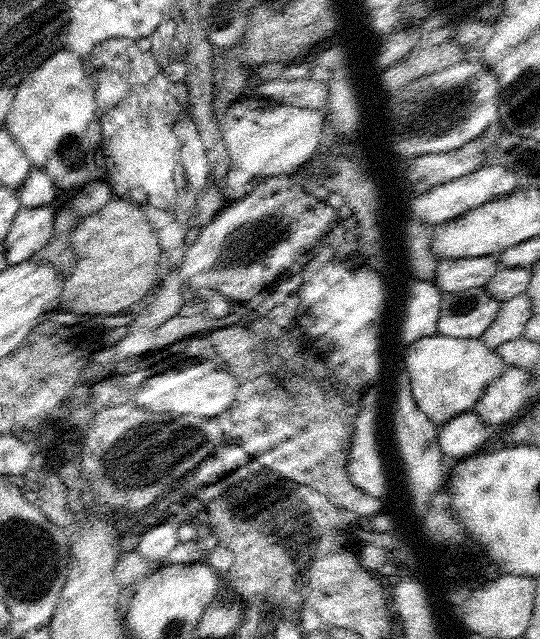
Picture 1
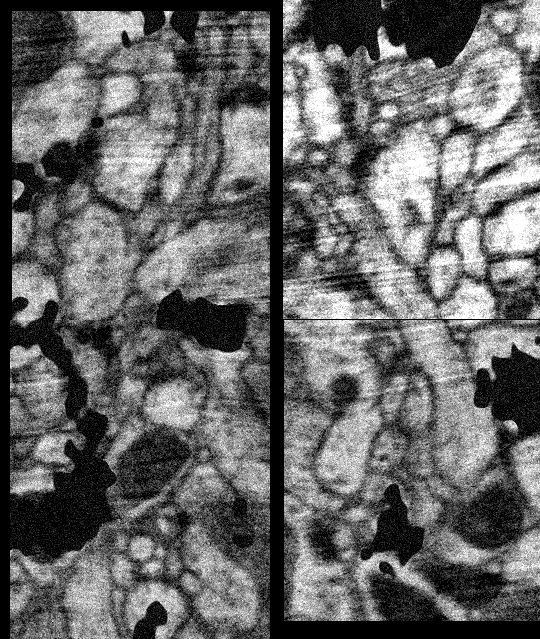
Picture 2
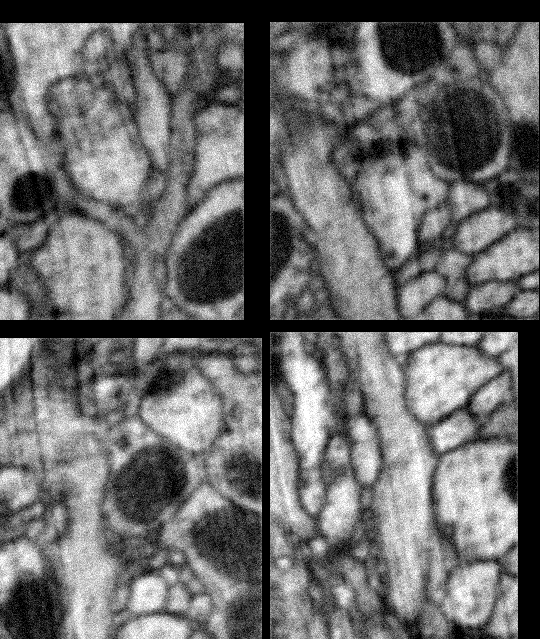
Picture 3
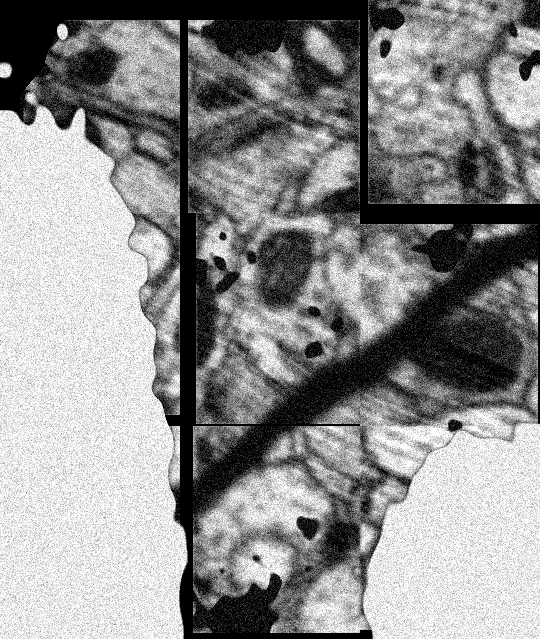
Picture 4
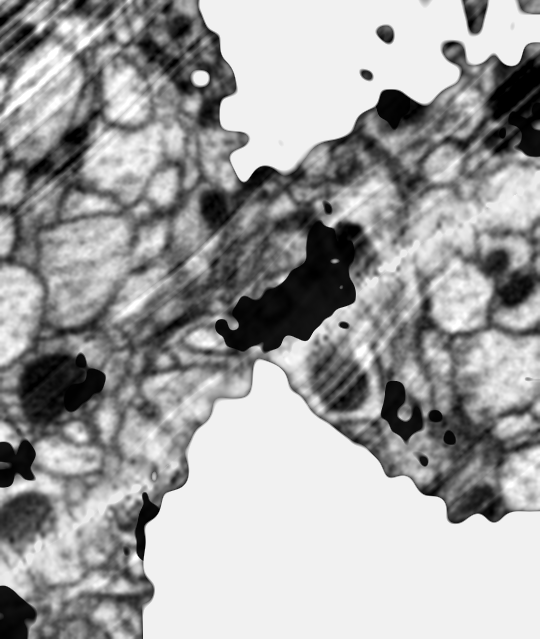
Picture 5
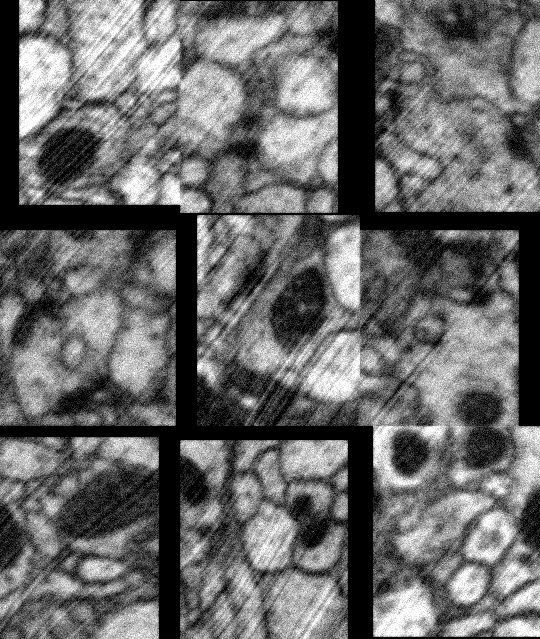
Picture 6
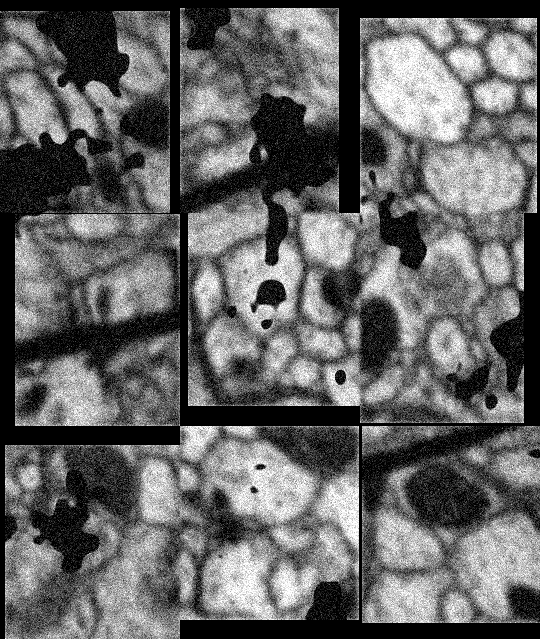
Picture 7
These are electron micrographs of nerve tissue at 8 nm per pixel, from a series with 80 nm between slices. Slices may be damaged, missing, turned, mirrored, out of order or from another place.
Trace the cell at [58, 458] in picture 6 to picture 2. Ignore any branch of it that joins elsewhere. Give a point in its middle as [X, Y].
[56, 448]

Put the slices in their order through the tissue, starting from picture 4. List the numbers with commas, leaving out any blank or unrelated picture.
4, 5, 6, 7, 2, 1, 3

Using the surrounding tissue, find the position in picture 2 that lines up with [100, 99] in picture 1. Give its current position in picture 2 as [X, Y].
[101, 106]

